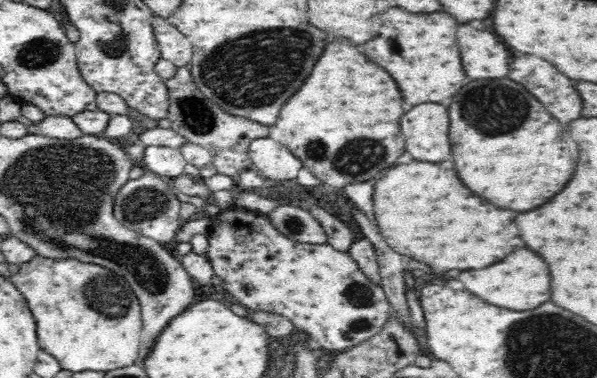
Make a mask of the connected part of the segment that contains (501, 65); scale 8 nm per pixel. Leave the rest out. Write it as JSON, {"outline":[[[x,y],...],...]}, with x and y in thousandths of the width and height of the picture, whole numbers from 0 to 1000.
{"outline":[[[769,66],[762,98],[779,188],[789,209],[832,209],[849,198],[853,135],[826,87],[799,82],[789,66]]]}

